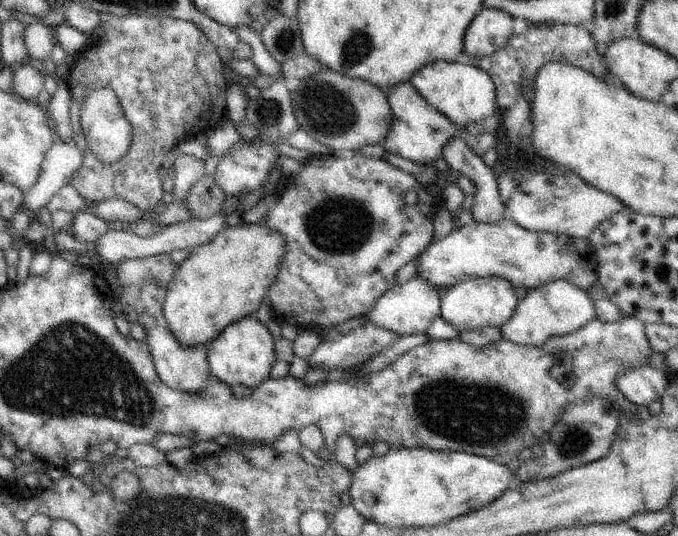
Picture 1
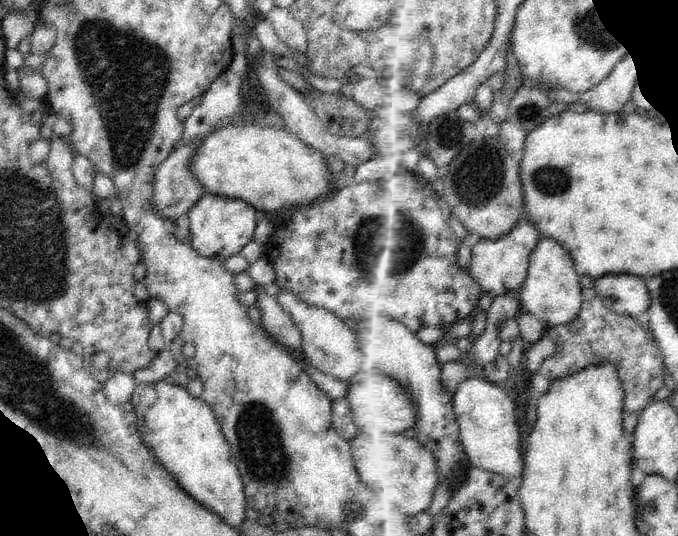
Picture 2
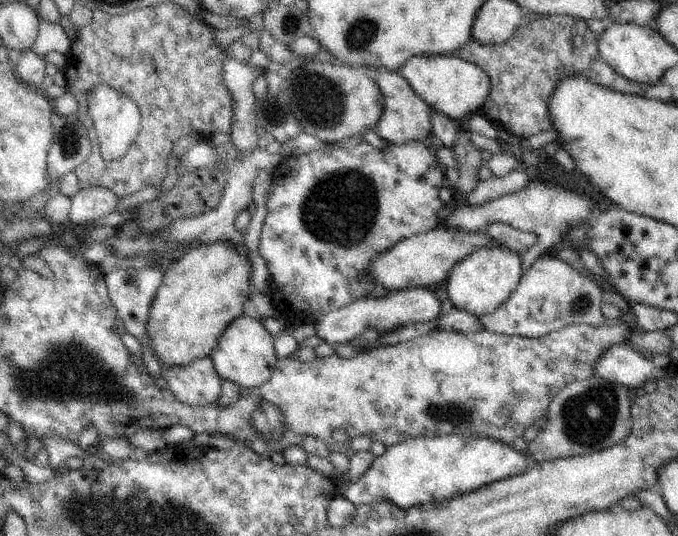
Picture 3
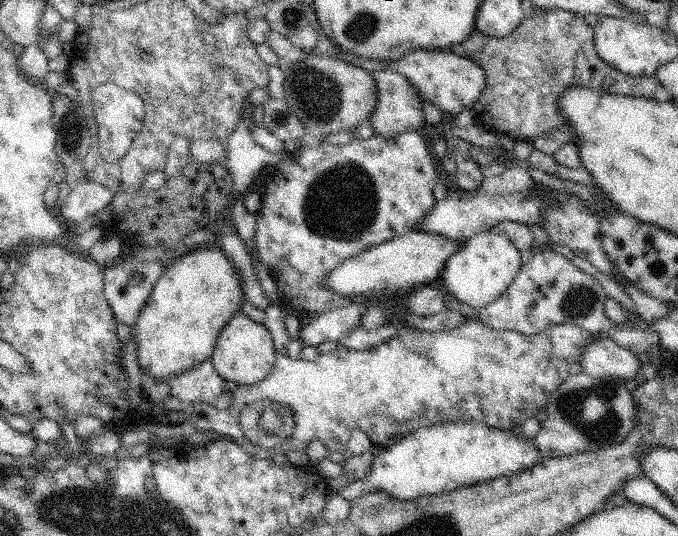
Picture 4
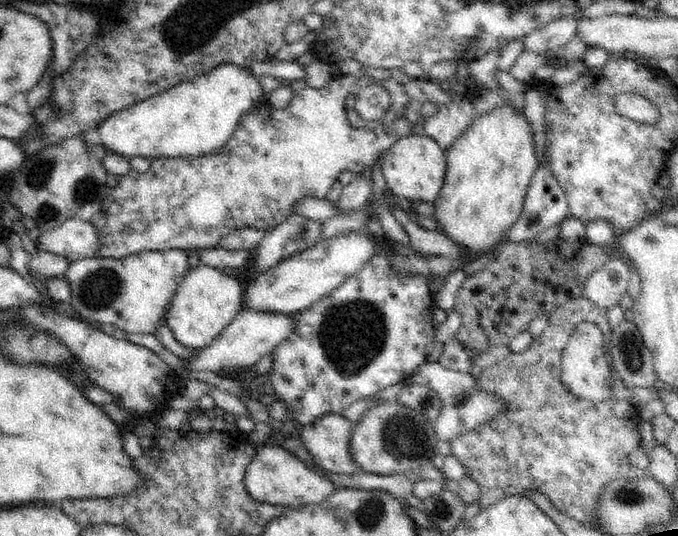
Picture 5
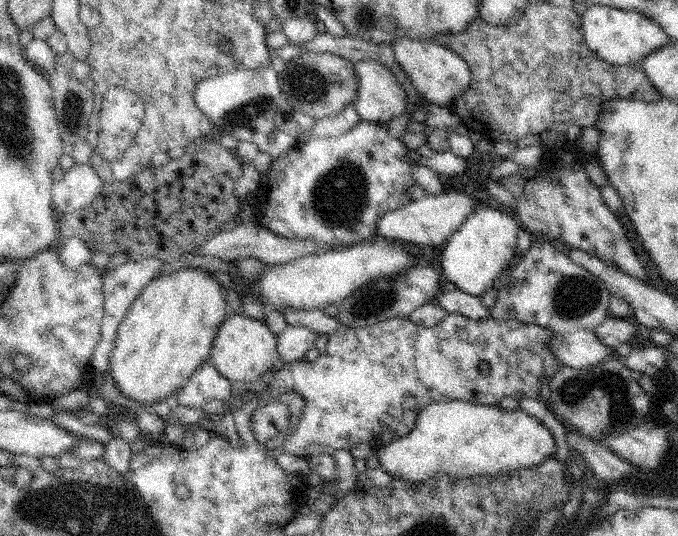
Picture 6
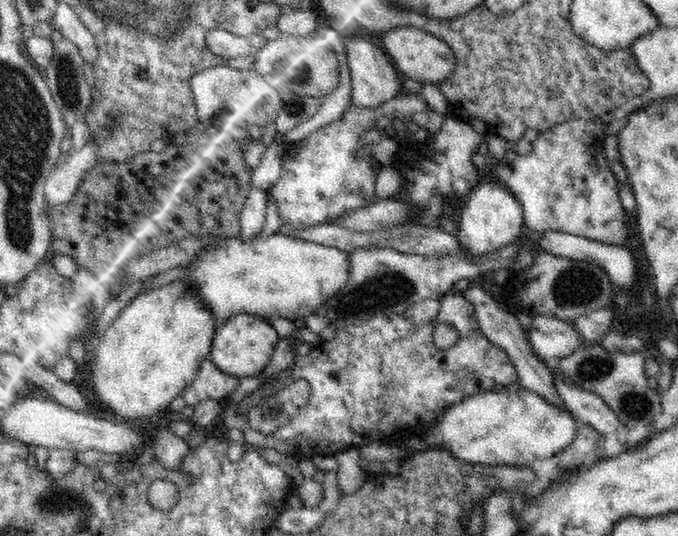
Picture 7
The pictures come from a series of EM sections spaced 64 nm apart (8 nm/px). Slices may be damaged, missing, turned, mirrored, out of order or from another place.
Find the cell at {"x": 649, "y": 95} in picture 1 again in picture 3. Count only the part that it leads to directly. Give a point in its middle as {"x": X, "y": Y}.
{"x": 638, "y": 54}

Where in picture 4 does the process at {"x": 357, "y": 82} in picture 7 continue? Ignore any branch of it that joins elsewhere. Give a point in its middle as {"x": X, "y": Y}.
{"x": 399, "y": 110}

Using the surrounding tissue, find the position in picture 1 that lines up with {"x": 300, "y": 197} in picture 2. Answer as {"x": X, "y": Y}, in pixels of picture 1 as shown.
{"x": 254, "y": 269}

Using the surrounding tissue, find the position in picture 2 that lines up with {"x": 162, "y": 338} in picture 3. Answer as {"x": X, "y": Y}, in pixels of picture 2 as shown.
{"x": 198, "y": 145}

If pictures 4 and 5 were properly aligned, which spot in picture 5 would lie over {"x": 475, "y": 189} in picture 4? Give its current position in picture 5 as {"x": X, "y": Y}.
{"x": 223, "y": 375}

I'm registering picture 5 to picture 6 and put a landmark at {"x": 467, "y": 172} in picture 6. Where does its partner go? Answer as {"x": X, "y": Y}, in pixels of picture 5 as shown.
{"x": 235, "y": 390}

